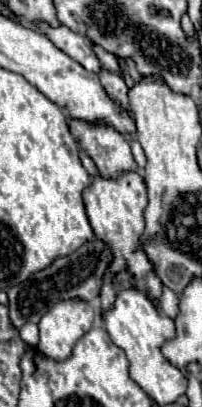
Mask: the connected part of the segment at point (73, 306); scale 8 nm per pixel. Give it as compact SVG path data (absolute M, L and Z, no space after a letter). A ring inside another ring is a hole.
M79 298L57 302L39 322L41 340L35 350L51 360L63 362L71 356L75 342L91 330L93 322L95 312L87 302Z

